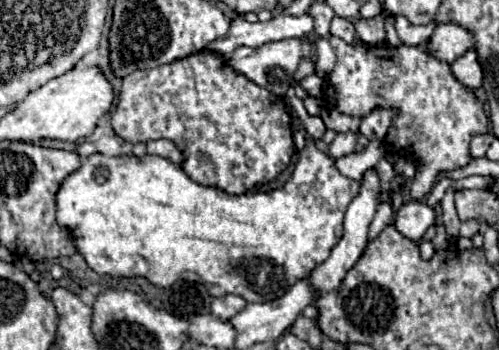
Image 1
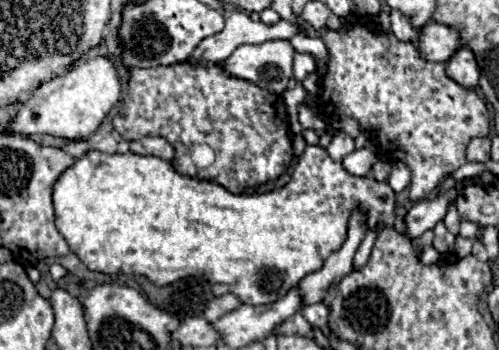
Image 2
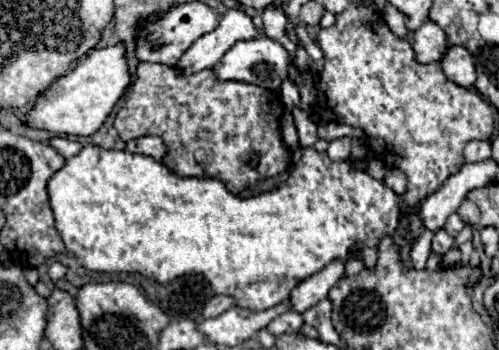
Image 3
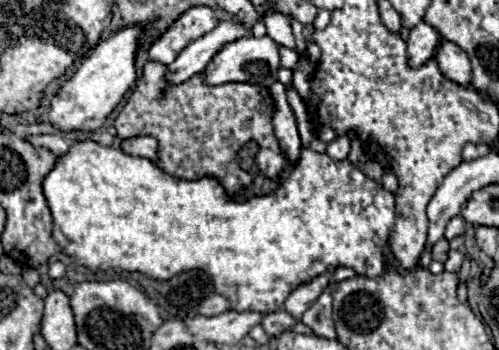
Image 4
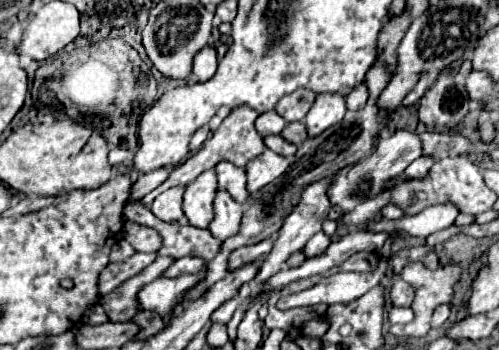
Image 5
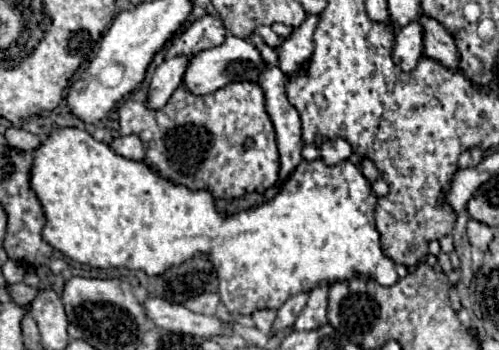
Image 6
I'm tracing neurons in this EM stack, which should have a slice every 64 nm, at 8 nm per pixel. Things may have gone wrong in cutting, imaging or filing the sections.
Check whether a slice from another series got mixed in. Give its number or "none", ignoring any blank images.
5

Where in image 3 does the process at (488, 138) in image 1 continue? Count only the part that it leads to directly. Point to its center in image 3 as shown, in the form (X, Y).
(476, 151)

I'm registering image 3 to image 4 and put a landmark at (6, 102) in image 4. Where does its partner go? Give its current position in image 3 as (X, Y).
(6, 102)

